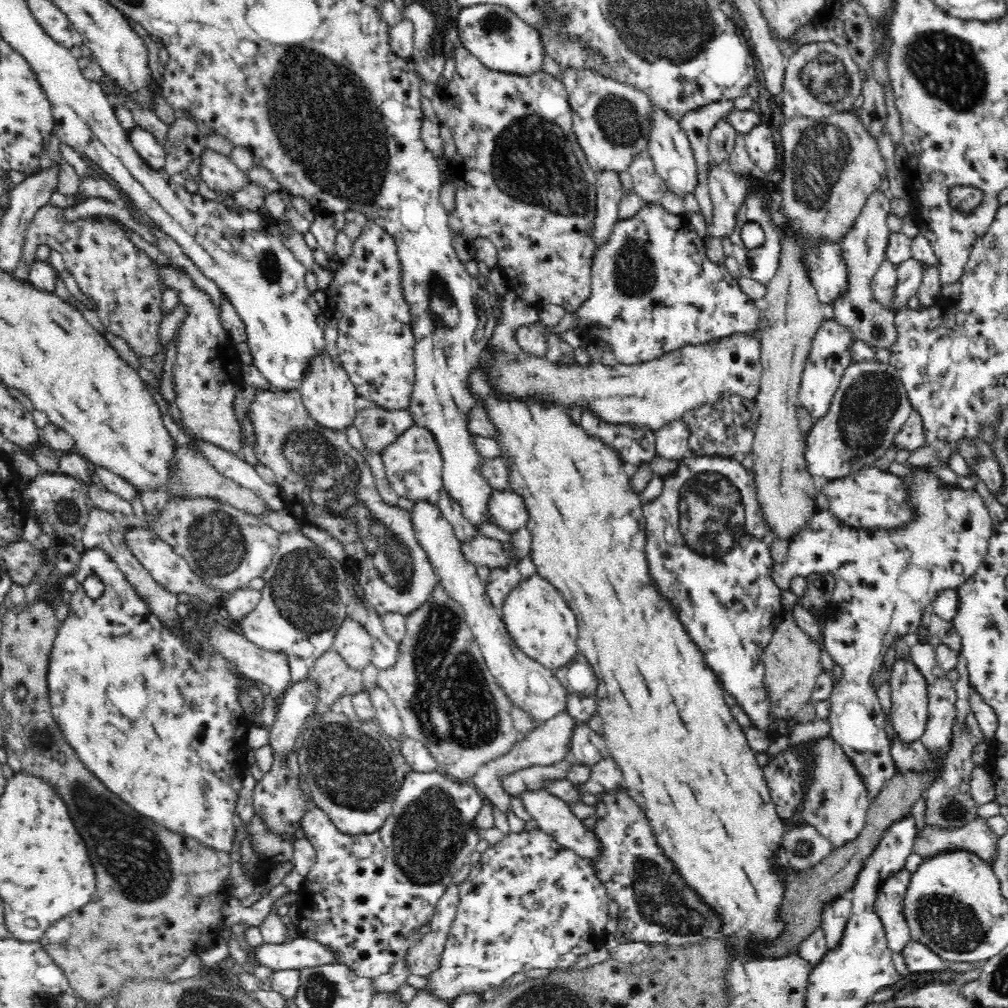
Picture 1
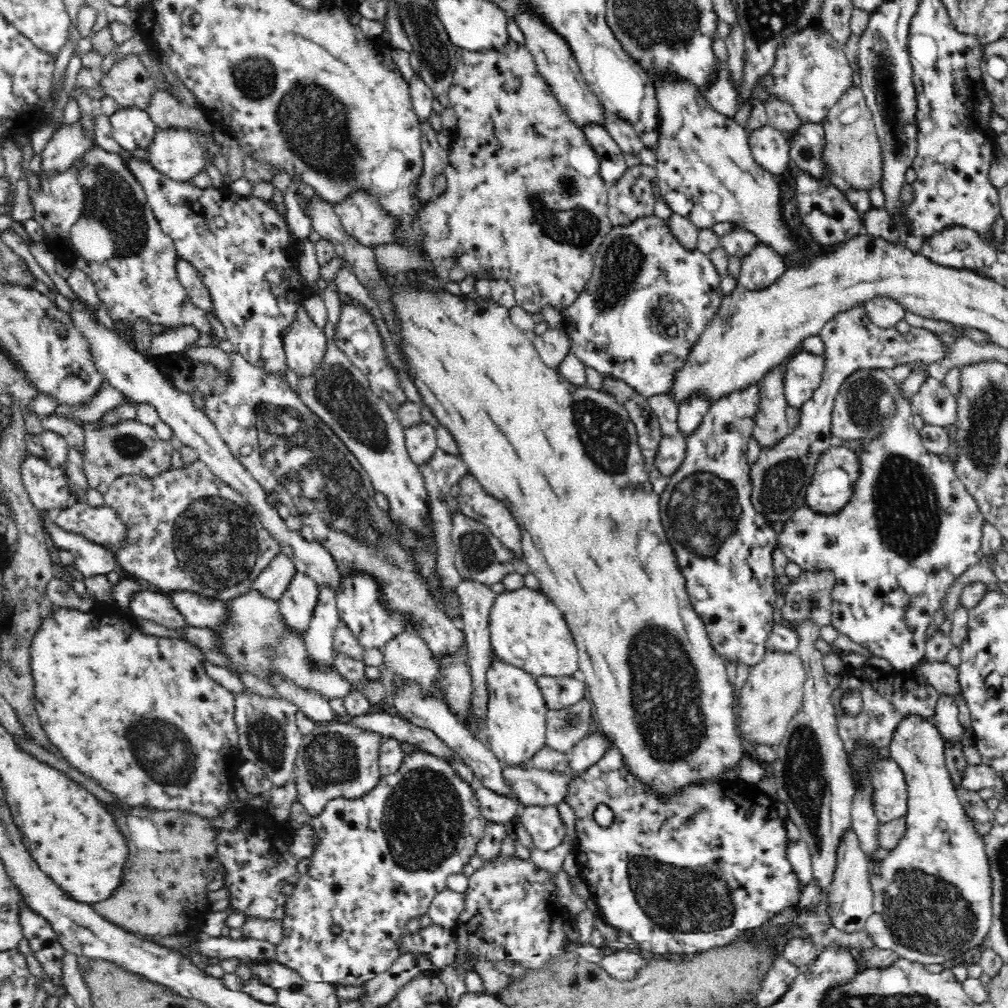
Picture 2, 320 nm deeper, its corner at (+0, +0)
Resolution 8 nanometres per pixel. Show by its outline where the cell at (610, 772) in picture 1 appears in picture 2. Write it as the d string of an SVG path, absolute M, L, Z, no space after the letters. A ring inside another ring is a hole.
M504 766L504 777L510 781L512 791L520 797L520 804L527 806L550 806L564 802L570 782L579 773L568 771L551 773L536 767Z

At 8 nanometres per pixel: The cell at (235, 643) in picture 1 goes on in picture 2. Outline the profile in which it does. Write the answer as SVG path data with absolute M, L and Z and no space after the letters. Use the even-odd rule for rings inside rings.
M143 588L132 596L129 607L138 620L152 620L154 624L172 630L182 630L189 626L171 596L164 592L149 592Z

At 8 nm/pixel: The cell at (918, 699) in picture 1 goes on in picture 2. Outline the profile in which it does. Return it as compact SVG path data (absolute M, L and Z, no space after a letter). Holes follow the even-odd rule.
M922 713L904 715L894 729L888 748L906 779L906 834L898 846L888 852L880 868L870 866L873 913L867 918L864 928L874 939L876 948L892 950L902 959L924 965L942 964L979 947L982 940L988 937L993 918L988 857L981 834L974 828L957 797L956 784L952 782L951 772L946 766L944 744L936 725L922 717Z

